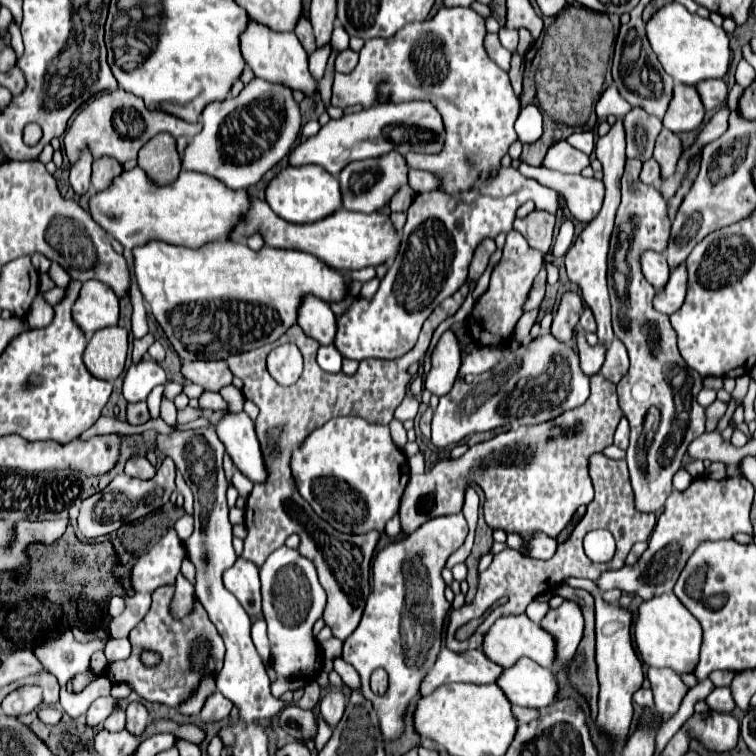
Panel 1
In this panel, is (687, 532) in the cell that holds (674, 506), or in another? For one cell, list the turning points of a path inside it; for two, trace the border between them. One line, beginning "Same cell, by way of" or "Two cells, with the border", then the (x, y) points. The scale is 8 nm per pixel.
Same cell, by way of (685, 517)

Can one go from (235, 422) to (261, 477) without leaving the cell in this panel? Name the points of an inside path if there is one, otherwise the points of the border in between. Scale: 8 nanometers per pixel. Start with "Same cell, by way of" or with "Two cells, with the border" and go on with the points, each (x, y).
Same cell, by way of (247, 447)

